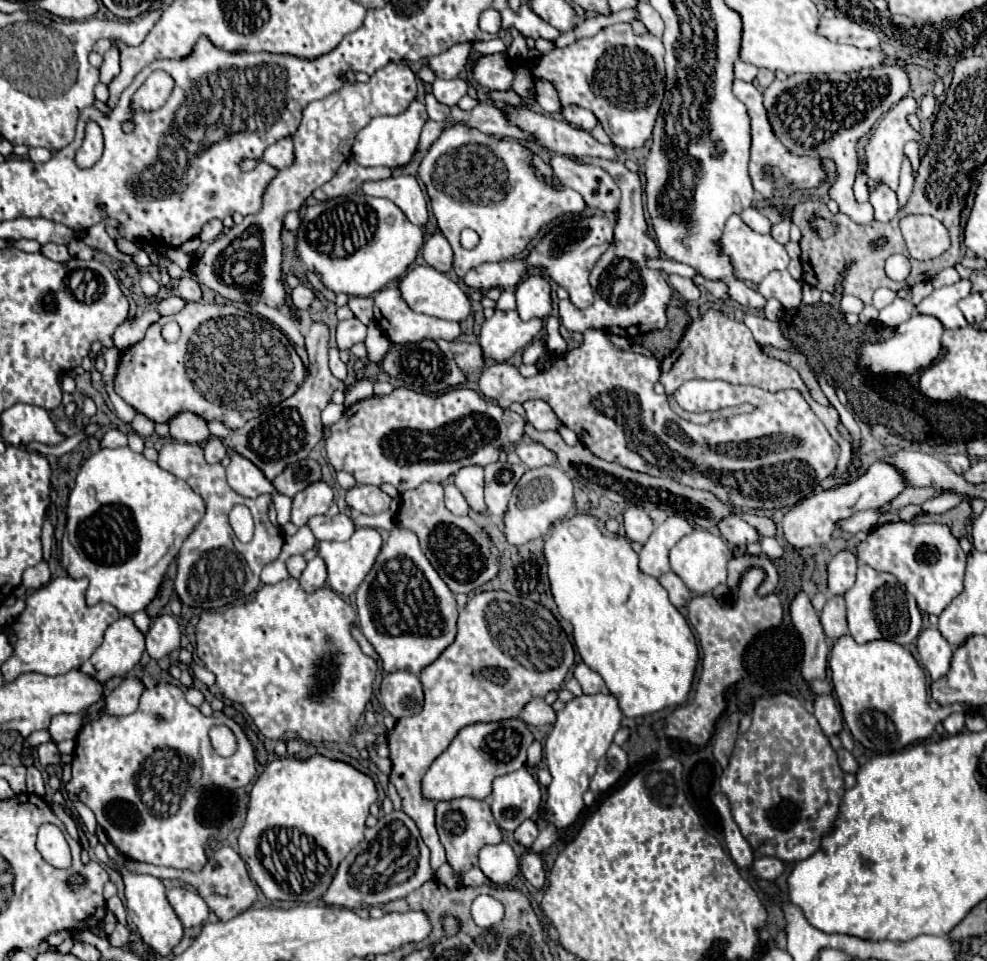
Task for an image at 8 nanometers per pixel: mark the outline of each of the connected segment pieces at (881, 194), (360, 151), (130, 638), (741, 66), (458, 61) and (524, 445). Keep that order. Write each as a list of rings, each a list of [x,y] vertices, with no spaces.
[[[882,181],[876,183],[874,191],[870,191],[870,203],[874,207],[874,219],[880,223],[888,223],[898,213],[896,193]]]
[[[412,101],[410,107],[400,115],[374,117],[364,129],[358,131],[356,143],[352,147],[352,155],[364,167],[378,167],[378,165],[392,167],[392,169],[402,167],[412,159],[416,145],[418,145],[418,139],[420,139],[420,131],[426,121],[428,121],[426,107],[420,101]]]
[[[122,615],[106,629],[102,645],[80,669],[98,681],[108,681],[116,675],[126,675],[138,665],[142,653],[144,633],[134,625],[132,617]]]
[[[740,59],[734,63],[734,75],[736,75],[738,79],[742,79],[742,81],[754,81],[756,71],[758,71],[758,67],[754,67],[754,65],[750,65],[750,63],[744,63],[744,61],[740,61]]]
[[[454,45],[452,49],[428,59],[428,67],[438,79],[454,79],[468,63],[470,53],[472,45]]]
[[[524,436],[522,443],[516,445],[516,453],[526,467],[544,467],[556,463],[556,453],[546,449],[542,443]]]

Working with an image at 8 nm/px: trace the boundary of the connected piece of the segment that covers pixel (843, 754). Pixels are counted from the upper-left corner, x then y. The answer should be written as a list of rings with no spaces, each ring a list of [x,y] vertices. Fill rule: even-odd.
[[[840,749],[838,751],[838,761],[840,761],[840,767],[844,769],[844,773],[856,773],[858,771],[858,763],[856,763],[856,759],[850,751]]]

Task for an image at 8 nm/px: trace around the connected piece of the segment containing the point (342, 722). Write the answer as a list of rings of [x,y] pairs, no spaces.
[[[288,577],[288,579],[280,581],[280,583],[264,585],[262,589],[256,591],[256,597],[252,601],[236,605],[236,607],[232,607],[232,609],[228,609],[224,613],[204,611],[200,615],[200,619],[198,619],[198,625],[196,625],[196,653],[206,663],[206,669],[210,669],[216,675],[216,685],[210,687],[210,691],[214,695],[222,695],[224,699],[240,703],[246,709],[246,713],[254,719],[254,723],[258,725],[258,729],[260,729],[260,733],[264,737],[268,737],[268,739],[280,739],[286,731],[292,731],[292,733],[298,733],[306,741],[350,741],[356,747],[368,747],[368,745],[374,743],[374,733],[368,731],[368,733],[356,735],[356,739],[352,741],[352,729],[354,729],[356,721],[362,717],[364,707],[366,707],[366,703],[372,697],[372,681],[376,677],[378,665],[376,665],[374,659],[366,657],[360,651],[360,645],[350,635],[350,625],[352,623],[356,623],[356,611],[352,609],[350,603],[342,601],[340,595],[336,595],[330,587],[322,587],[322,589],[316,589],[314,593],[306,593],[296,579]]]

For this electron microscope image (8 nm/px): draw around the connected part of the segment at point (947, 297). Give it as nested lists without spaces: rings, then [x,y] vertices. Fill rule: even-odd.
[[[962,279],[960,283],[956,285],[950,285],[950,287],[940,287],[940,289],[934,289],[928,297],[924,297],[916,307],[914,311],[916,313],[922,313],[922,315],[932,315],[936,317],[944,329],[964,329],[968,327],[968,321],[964,319],[962,311],[958,309],[958,301],[966,295],[970,295],[970,281],[968,279]]]

